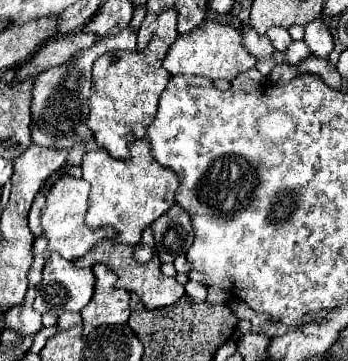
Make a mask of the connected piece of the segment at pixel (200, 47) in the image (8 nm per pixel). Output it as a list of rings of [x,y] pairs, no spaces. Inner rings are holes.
[[[201,21],[191,33],[177,37],[167,57],[163,59],[163,67],[169,71],[169,75],[201,75],[213,81],[233,81],[239,73],[255,67],[255,57],[251,57],[243,47],[241,33],[237,29],[213,21]]]

